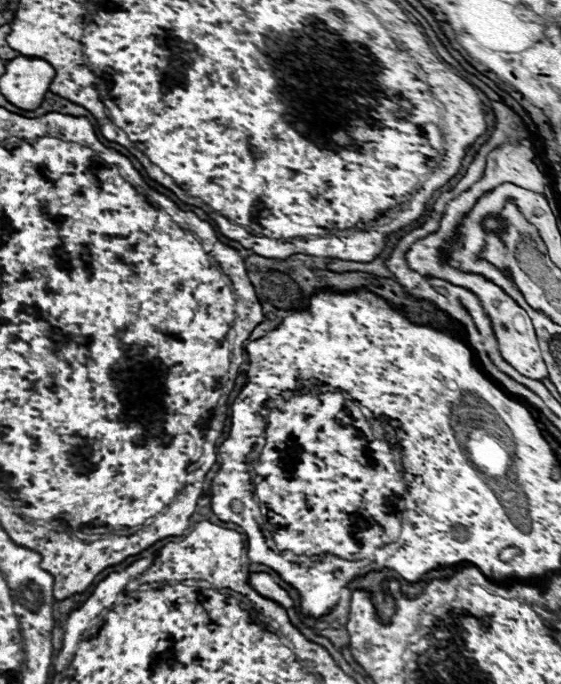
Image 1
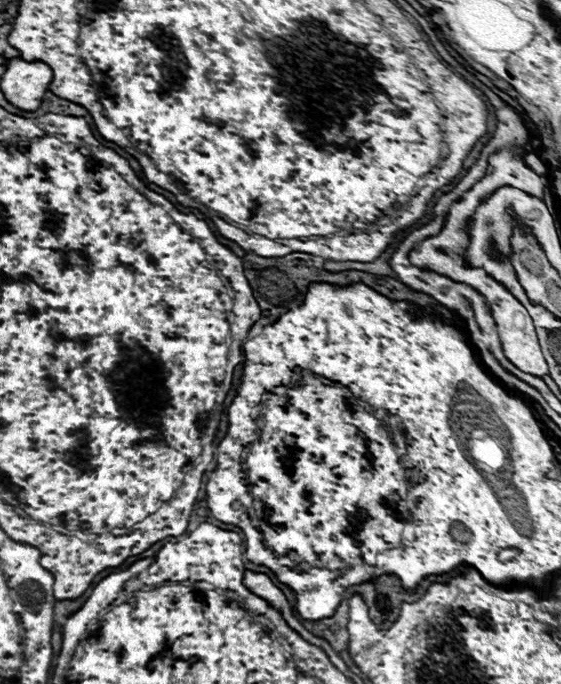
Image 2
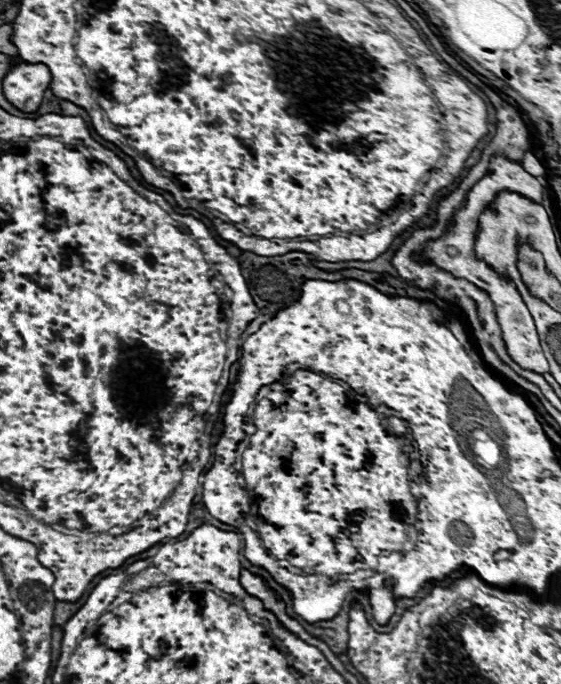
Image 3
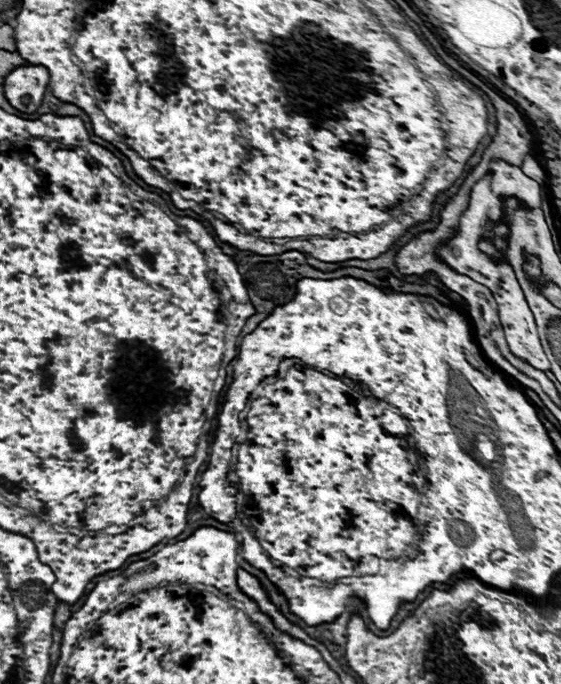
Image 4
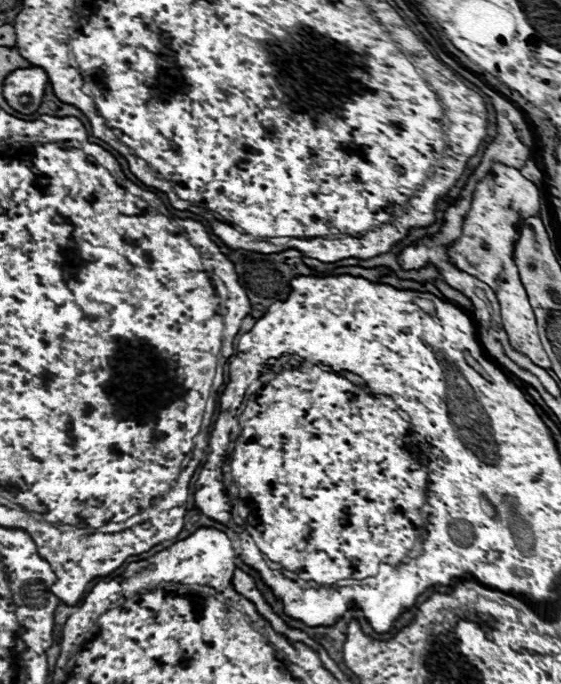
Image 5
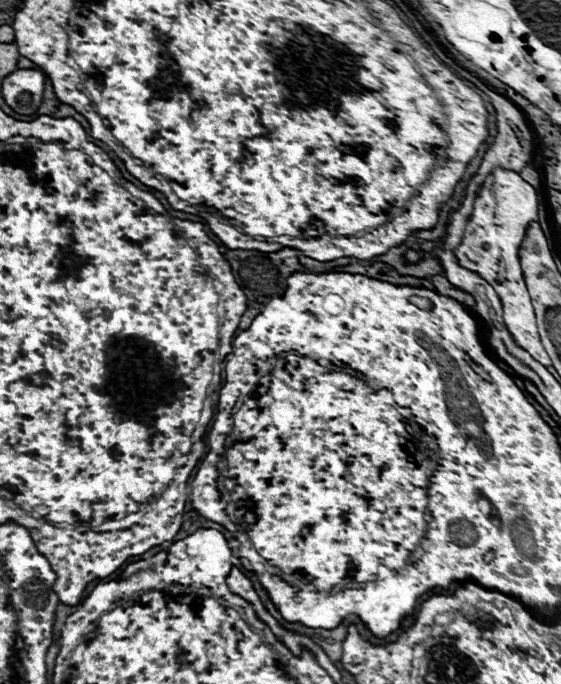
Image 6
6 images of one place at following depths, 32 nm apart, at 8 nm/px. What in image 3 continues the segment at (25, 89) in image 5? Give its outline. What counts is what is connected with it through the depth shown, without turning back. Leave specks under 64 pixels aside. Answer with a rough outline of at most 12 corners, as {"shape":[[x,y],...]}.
{"shape":[[16,64],[2,80],[6,100],[36,112],[50,84],[44,64]]}

